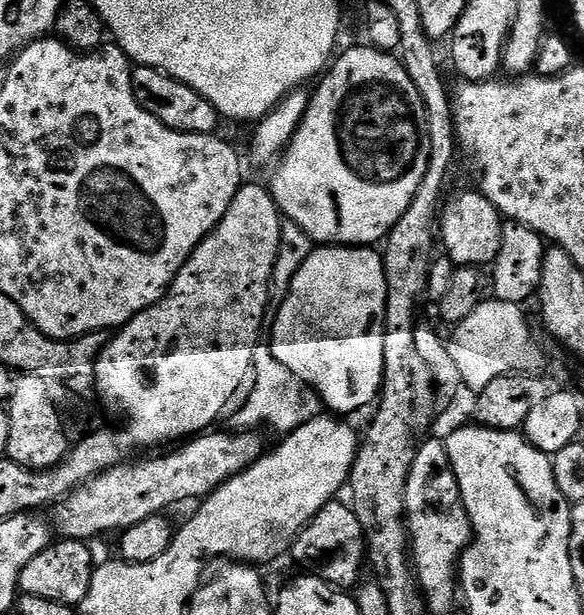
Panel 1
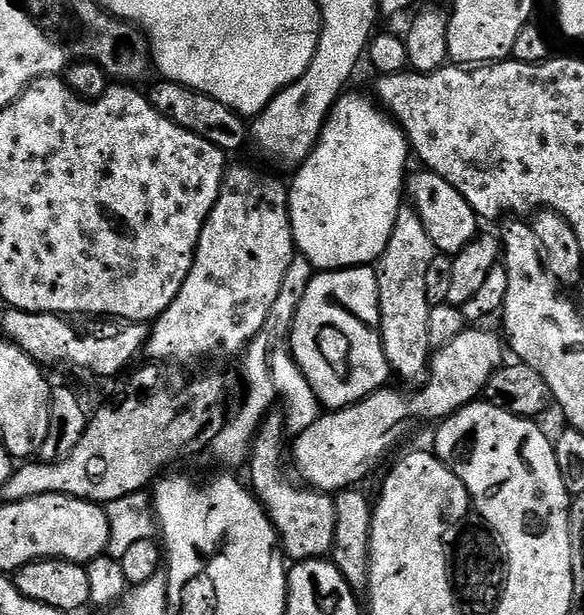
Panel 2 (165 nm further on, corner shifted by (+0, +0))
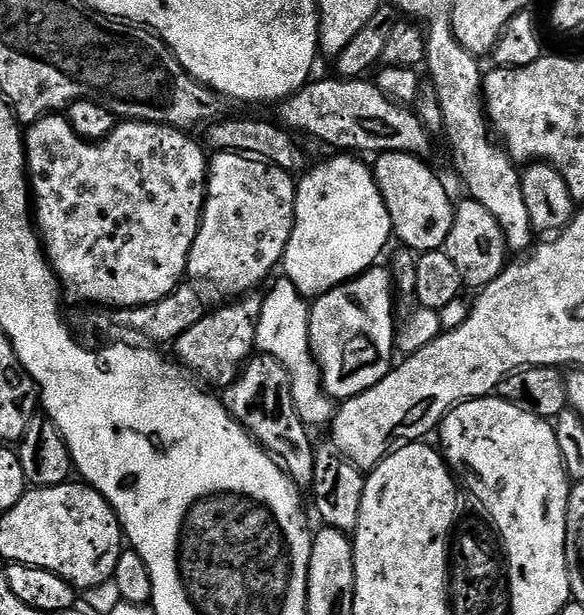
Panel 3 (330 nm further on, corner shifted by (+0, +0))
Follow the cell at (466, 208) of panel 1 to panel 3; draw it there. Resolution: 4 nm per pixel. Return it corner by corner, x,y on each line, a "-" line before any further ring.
382,152
375,157
374,175
376,185
382,194
382,202
386,202
386,210
390,214
392,231
395,239
401,240
403,247
413,254
421,252
439,252
443,249
446,238
450,238
450,226
454,226
456,209
454,200
448,197
442,181
428,164
423,164
419,155
410,152

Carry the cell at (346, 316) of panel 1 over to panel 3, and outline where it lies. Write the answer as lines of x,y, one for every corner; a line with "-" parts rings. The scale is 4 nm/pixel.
373,266
368,271
331,288
315,297
308,314
310,326
310,346
312,356
320,367
320,377
324,383
324,390
333,401
343,402
370,390
394,367
392,352
397,347
398,323
392,317
392,300
394,301
394,285
392,273
387,267

